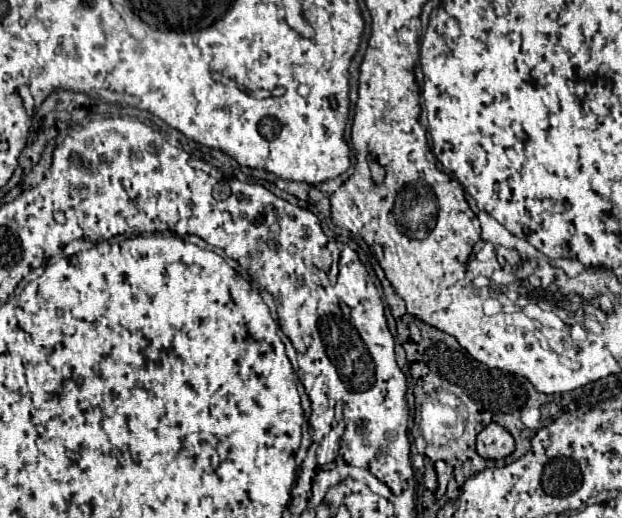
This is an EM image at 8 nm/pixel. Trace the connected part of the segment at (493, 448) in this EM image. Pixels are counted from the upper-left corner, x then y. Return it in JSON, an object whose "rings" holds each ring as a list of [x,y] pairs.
{"rings":[[[498,423],[486,425],[478,435],[478,455],[484,459],[504,459],[514,453],[514,437]]]}

